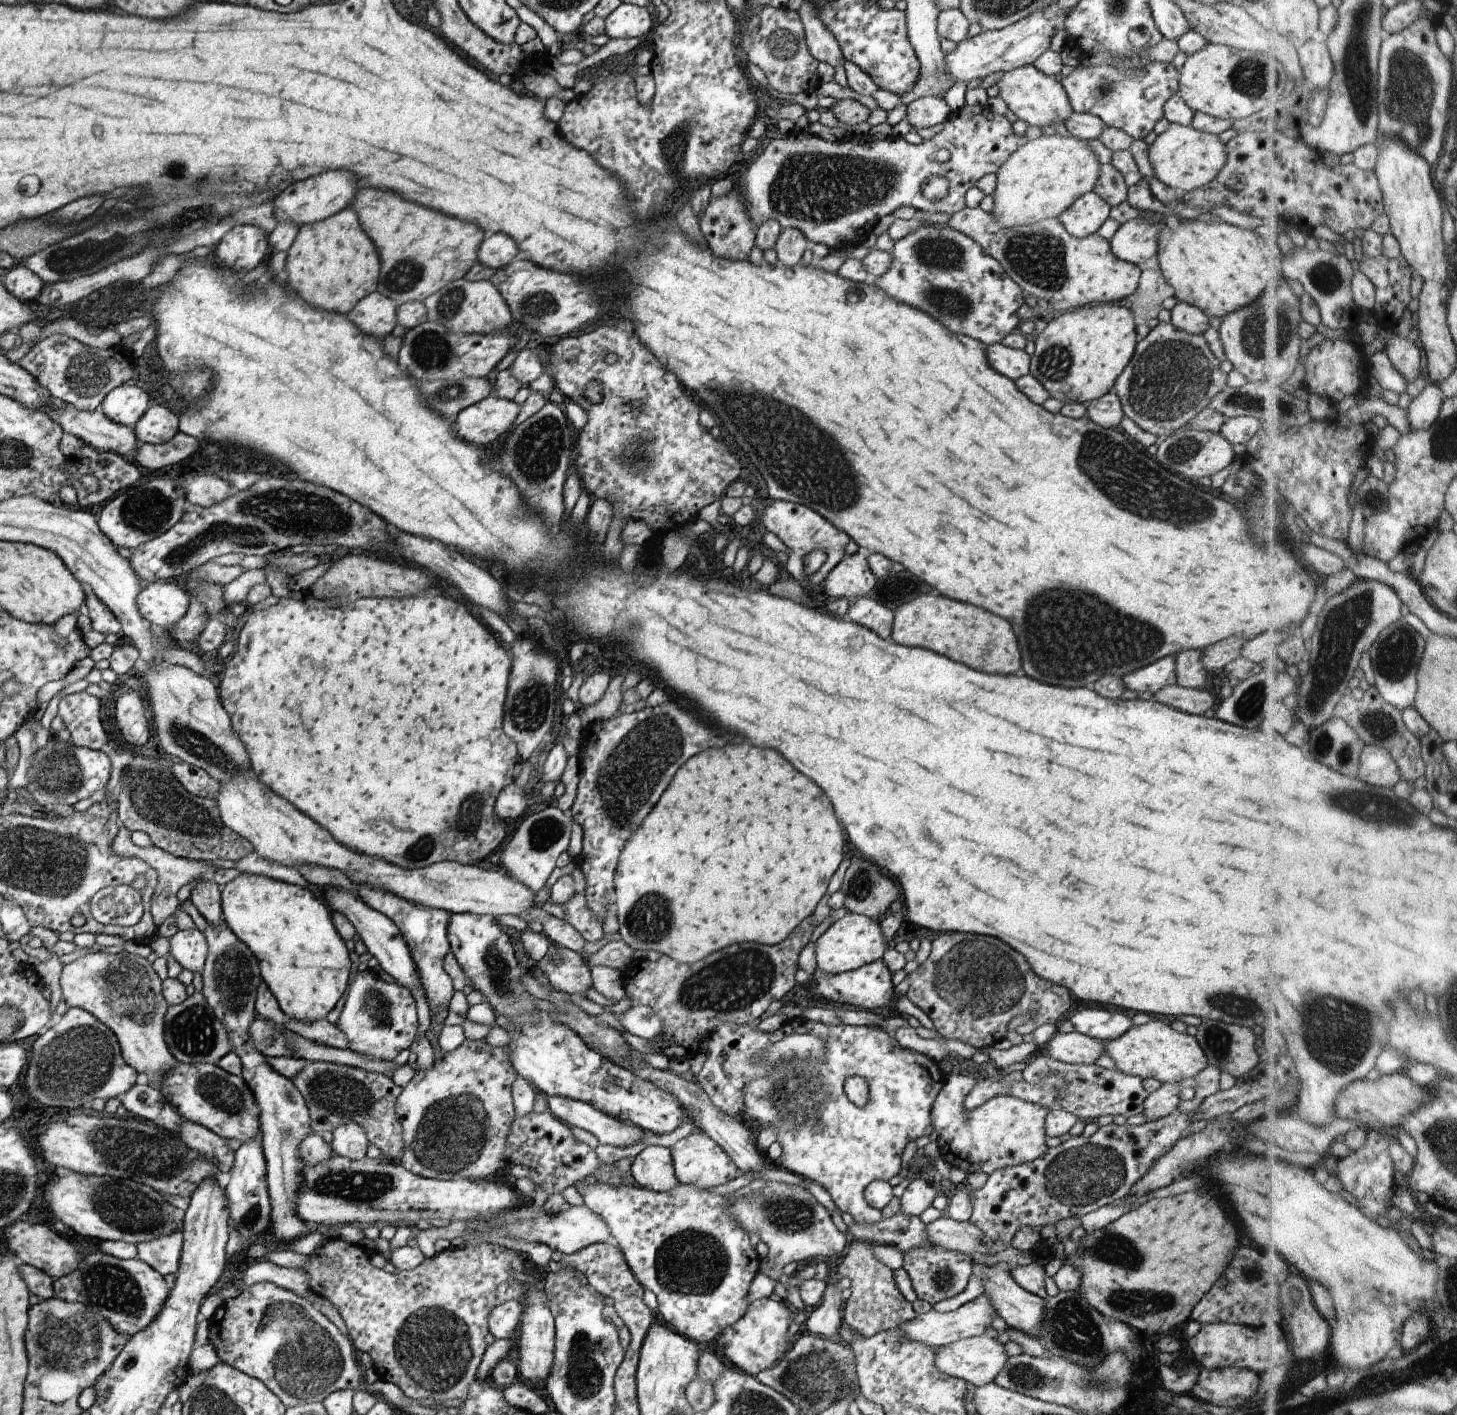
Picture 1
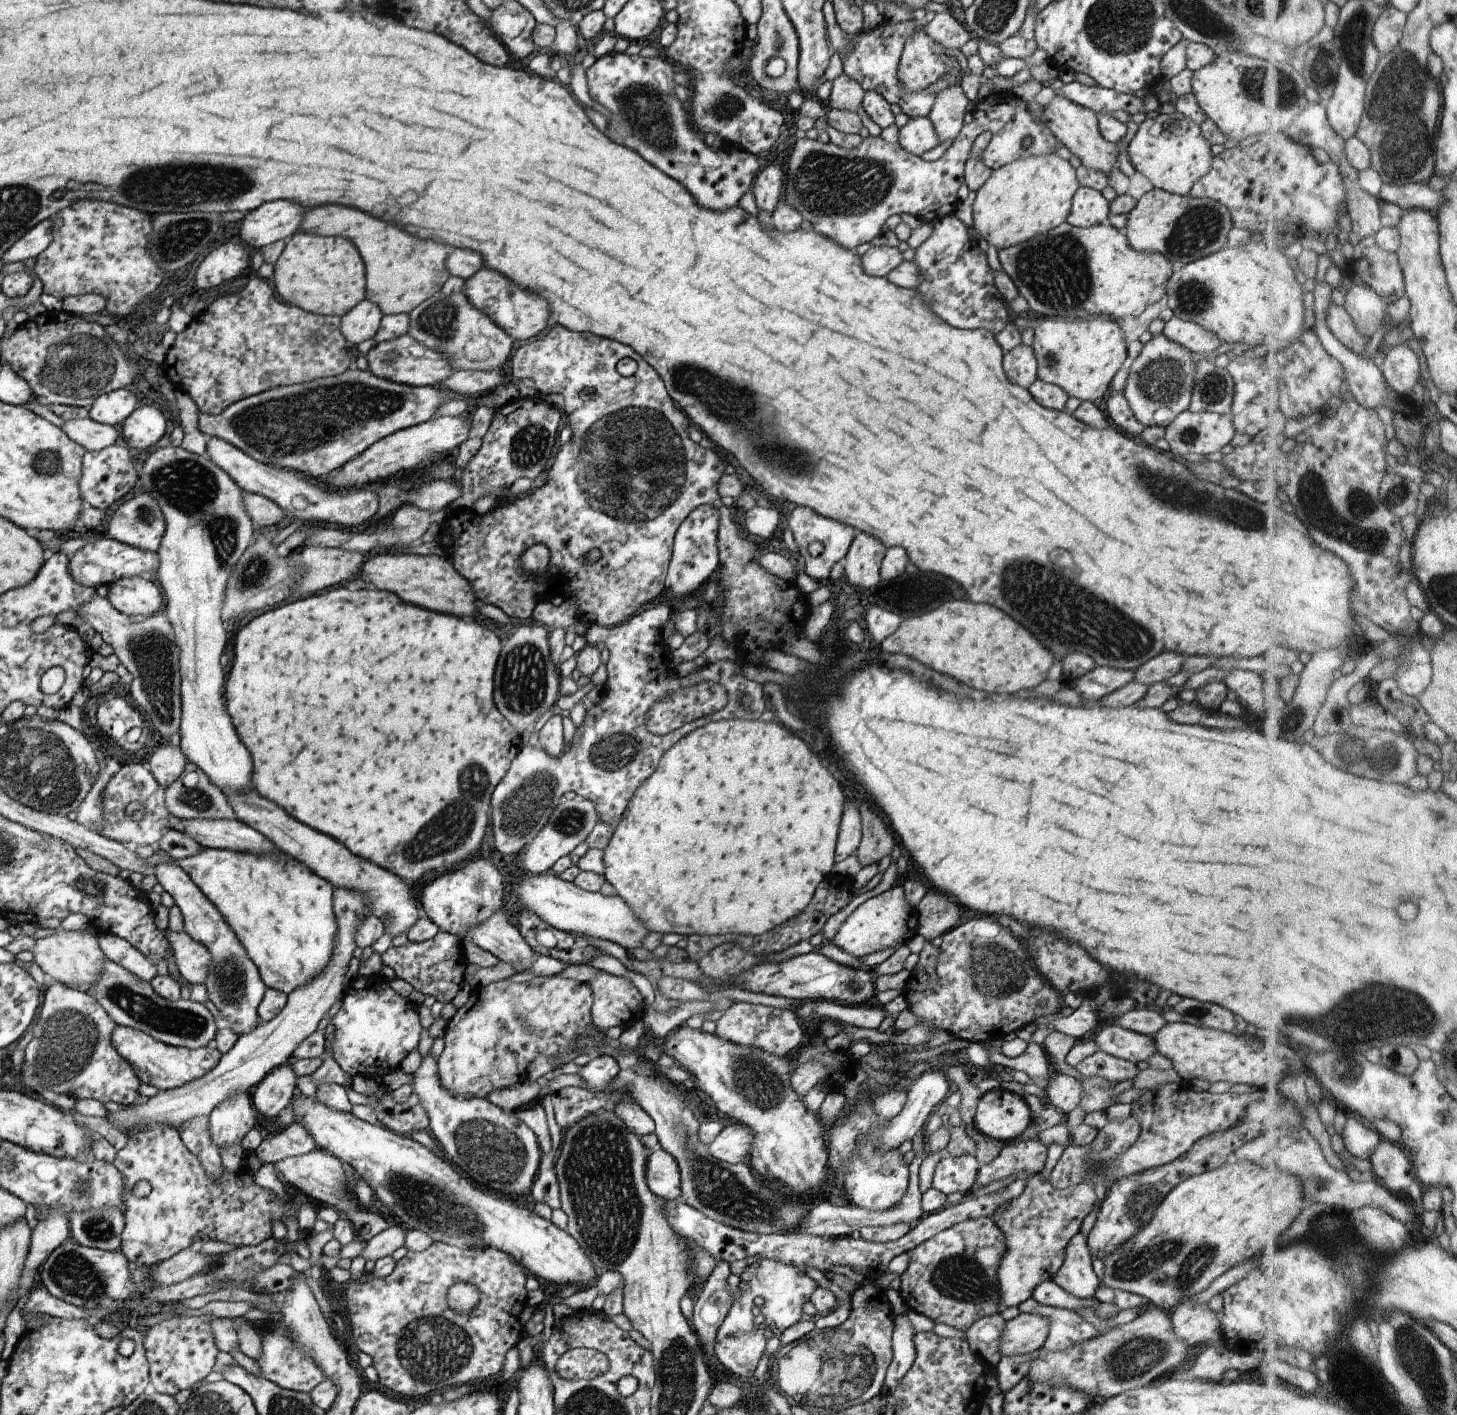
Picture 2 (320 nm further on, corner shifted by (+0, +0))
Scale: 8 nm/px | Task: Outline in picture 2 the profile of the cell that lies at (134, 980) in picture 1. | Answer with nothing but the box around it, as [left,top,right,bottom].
[31,927,106,993]

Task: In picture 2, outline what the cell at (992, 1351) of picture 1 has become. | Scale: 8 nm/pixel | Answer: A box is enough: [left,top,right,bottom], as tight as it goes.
[1000,1314,1048,1358]

